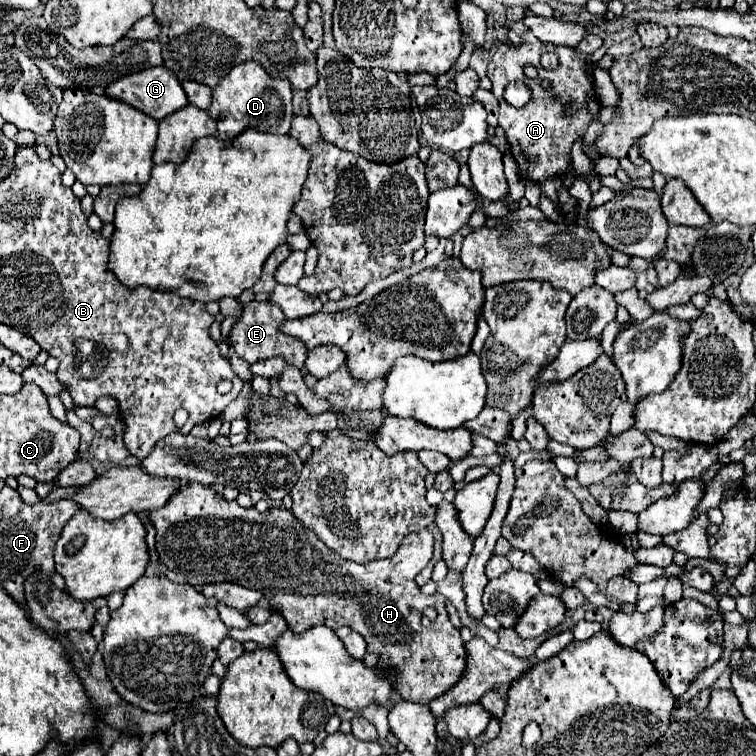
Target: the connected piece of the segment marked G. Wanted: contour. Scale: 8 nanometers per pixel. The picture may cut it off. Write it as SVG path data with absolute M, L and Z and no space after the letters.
M163 65L155 67L155 69L143 69L139 73L131 73L127 77L121 77L119 81L115 81L107 87L107 95L133 105L135 109L151 115L157 121L161 121L169 113L173 113L173 111L177 111L177 109L181 109L189 103L179 79L175 77L175 73L171 73L171 69L167 69Z

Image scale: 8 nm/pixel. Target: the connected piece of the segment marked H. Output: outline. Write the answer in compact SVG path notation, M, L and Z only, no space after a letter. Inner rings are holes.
M201 483L187 485L163 509L151 511L151 521L157 529L157 555L161 563L167 565L171 579L193 587L221 581L255 587L263 593L271 607L285 617L289 629L295 633L303 633L315 625L327 625L334 631L343 625L355 629L365 637L367 651L381 655L381 665L397 667L399 675L395 691L405 701L429 703L435 697L441 697L447 689L451 689L451 685L455 685L455 681L459 681L459 677L463 677L463 669L467 669L465 641L451 625L443 607L443 597L439 597L439 593L423 595L415 583L415 575L433 557L433 537L429 531L409 533L391 559L353 563L335 555L313 531L305 529L289 509L271 507L265 513L259 513L255 507L245 509L237 501L227 501L223 495ZM427 607L437 609L437 619L431 627L421 625L421 617Z

